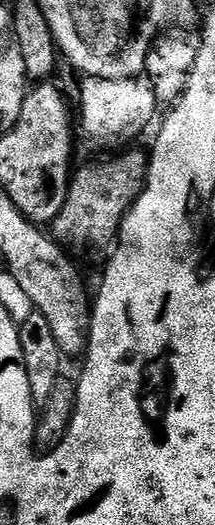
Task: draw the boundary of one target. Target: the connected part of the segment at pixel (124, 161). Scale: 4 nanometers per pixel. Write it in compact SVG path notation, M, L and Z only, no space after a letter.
M135 149L116 154L108 163L91 163L74 172L65 205L53 224L54 238L64 248L110 248L116 242L119 228L123 226L123 218L137 202L147 183L148 152L131 150Z

